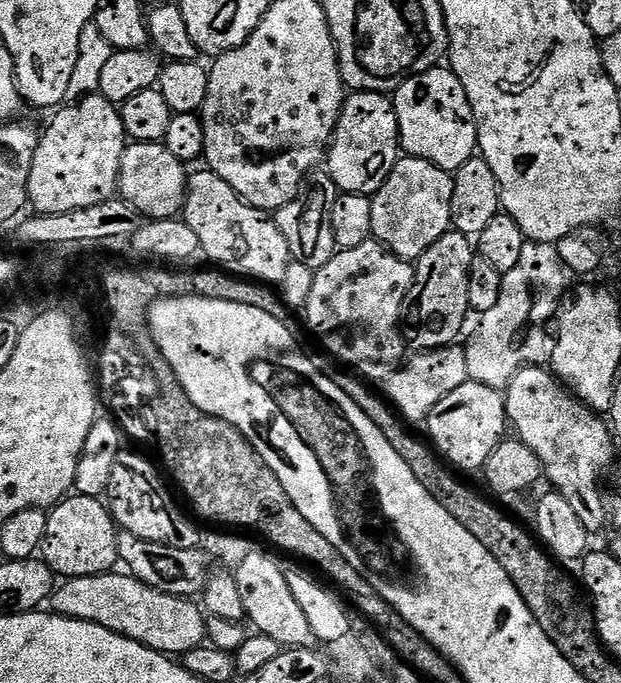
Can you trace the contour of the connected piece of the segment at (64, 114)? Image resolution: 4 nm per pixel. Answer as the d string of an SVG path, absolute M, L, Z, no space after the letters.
M93 94L69 103L42 132L28 180L28 204L41 216L77 212L117 195L126 137L117 105Z

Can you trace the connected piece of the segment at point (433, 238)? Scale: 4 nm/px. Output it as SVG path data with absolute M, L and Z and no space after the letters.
M405 155L390 170L390 178L372 201L372 236L396 256L419 261L425 250L434 246L452 228L453 173L442 170L417 156Z

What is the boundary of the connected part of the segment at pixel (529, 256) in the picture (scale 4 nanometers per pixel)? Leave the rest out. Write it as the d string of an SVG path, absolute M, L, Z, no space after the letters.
M526 242L522 246L522 258L518 261L518 266L514 266L514 270L504 273L502 295L499 296L498 302L491 310L486 310L482 313L479 317L480 325L473 330L468 344L465 343L463 345L468 375L475 383L485 384L500 390L505 387L505 378L512 377L514 373L520 371L525 366L543 365L549 359L549 318L555 314L561 297L566 292L563 275L565 276L565 273L554 255L553 245Z

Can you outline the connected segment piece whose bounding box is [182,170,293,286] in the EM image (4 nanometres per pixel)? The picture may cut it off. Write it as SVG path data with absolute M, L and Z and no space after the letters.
M210 170L193 171L188 177L188 193L184 199L182 219L198 234L200 252L208 255L213 265L223 271L269 286L278 286L286 278L286 270L293 258L282 230L278 230L275 219L241 200L230 182L222 182L218 174Z

